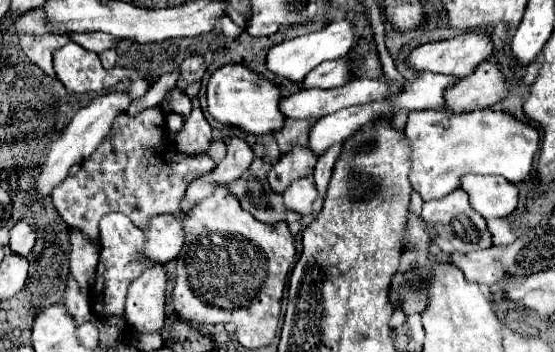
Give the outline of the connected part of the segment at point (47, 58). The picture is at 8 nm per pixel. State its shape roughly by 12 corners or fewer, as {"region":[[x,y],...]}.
{"region":[[19,37],[23,53],[49,77],[53,51],[71,37]]}

